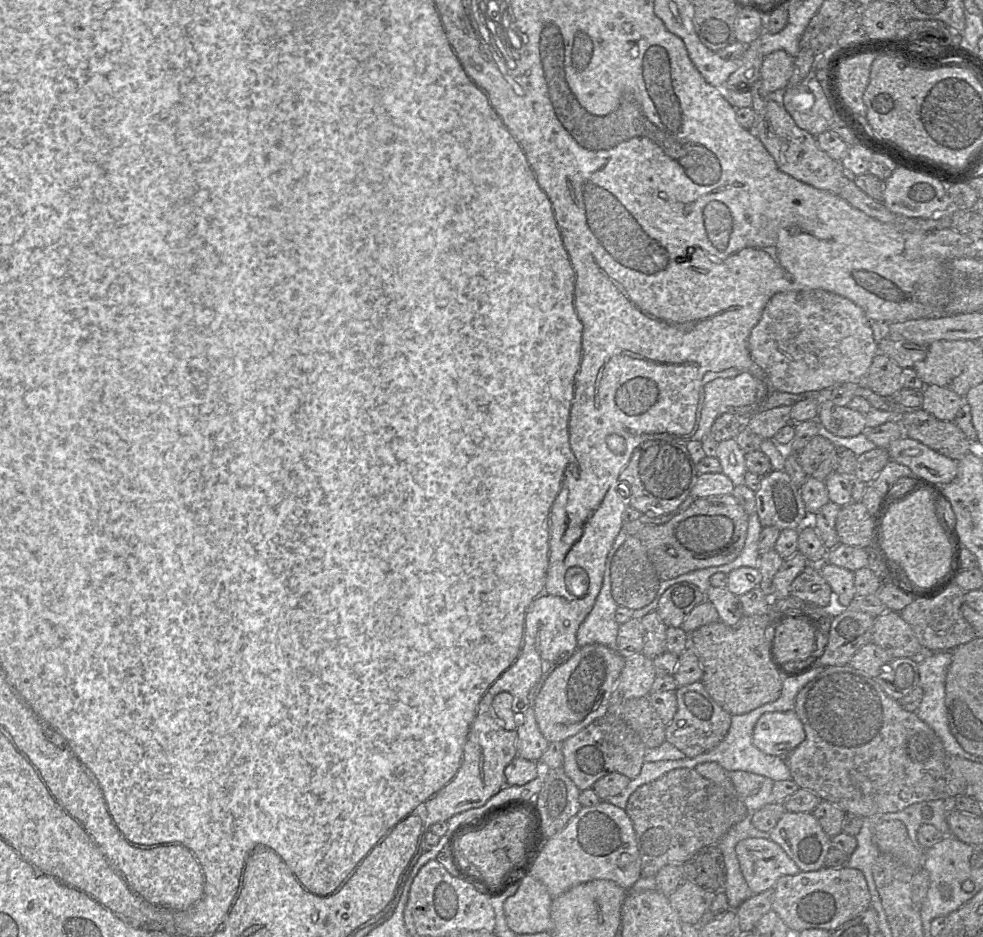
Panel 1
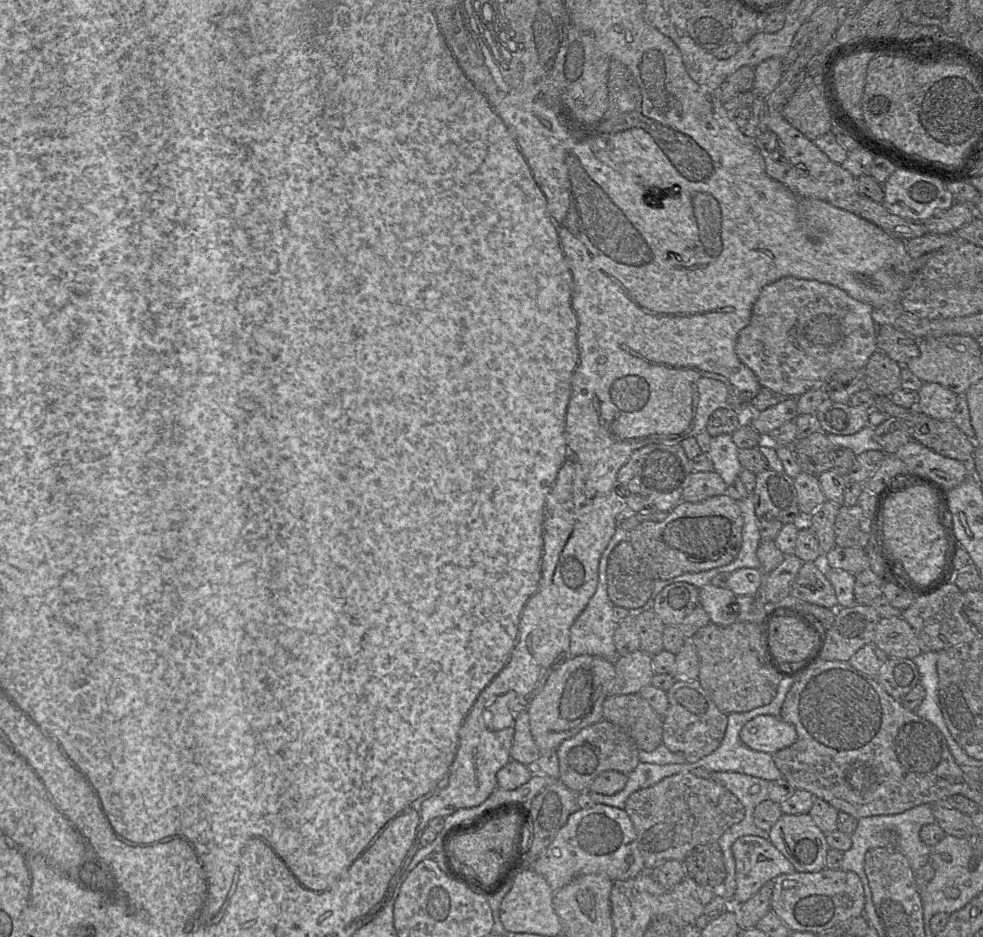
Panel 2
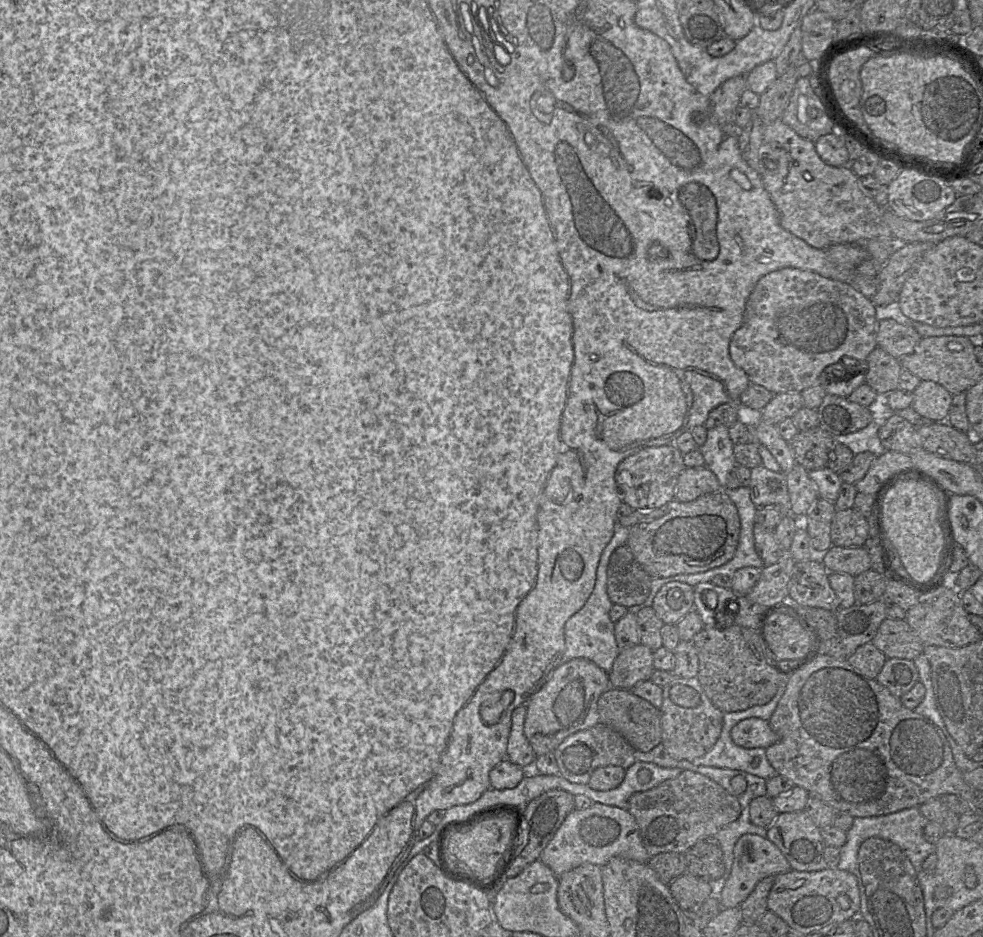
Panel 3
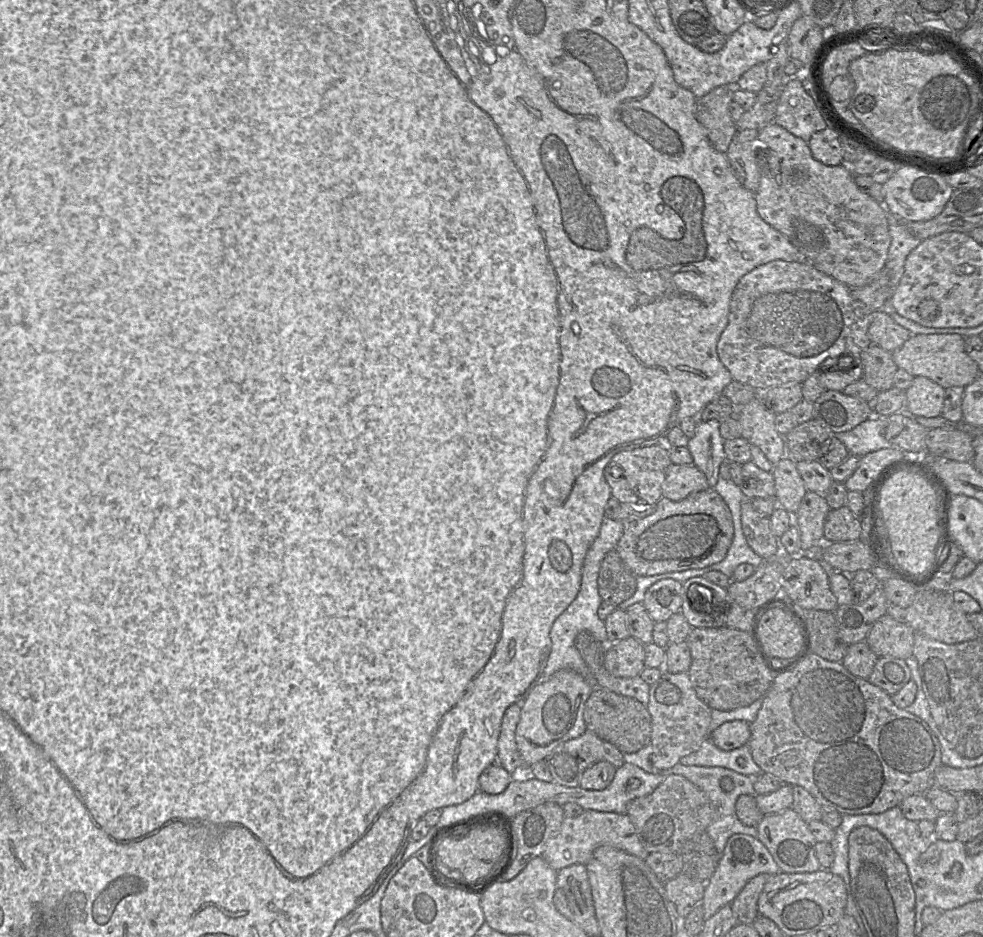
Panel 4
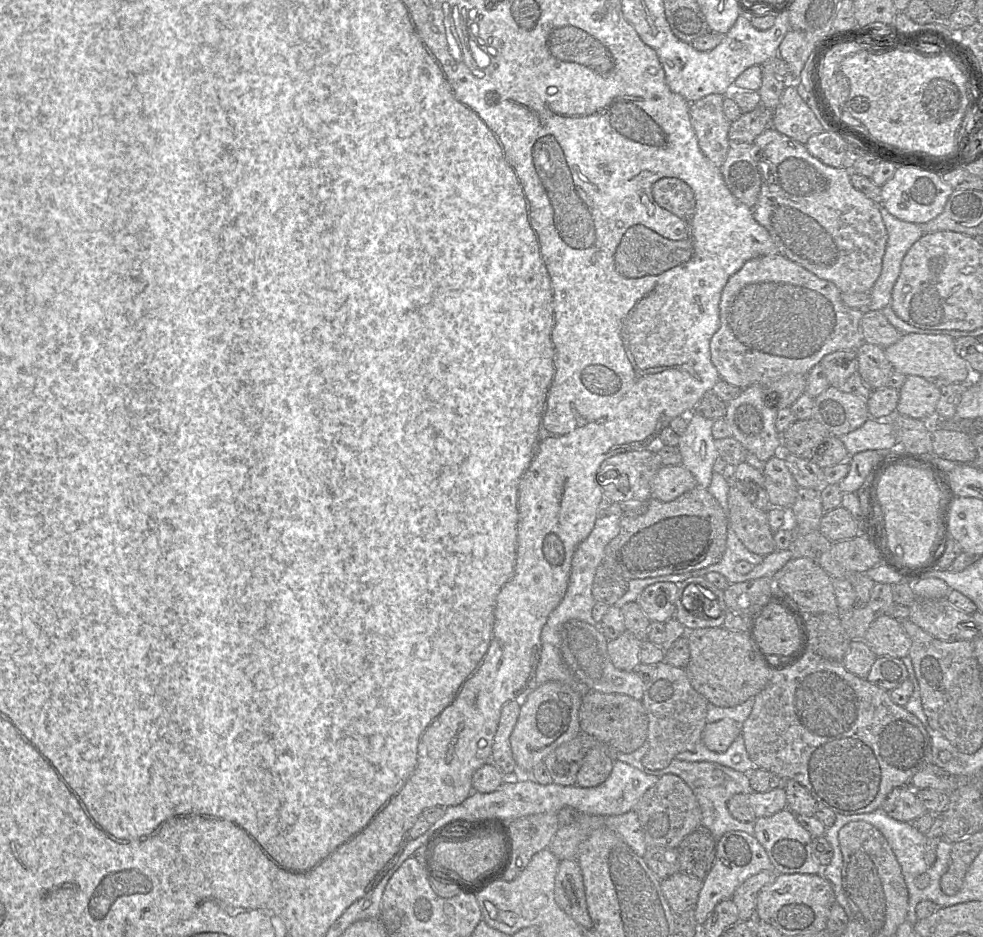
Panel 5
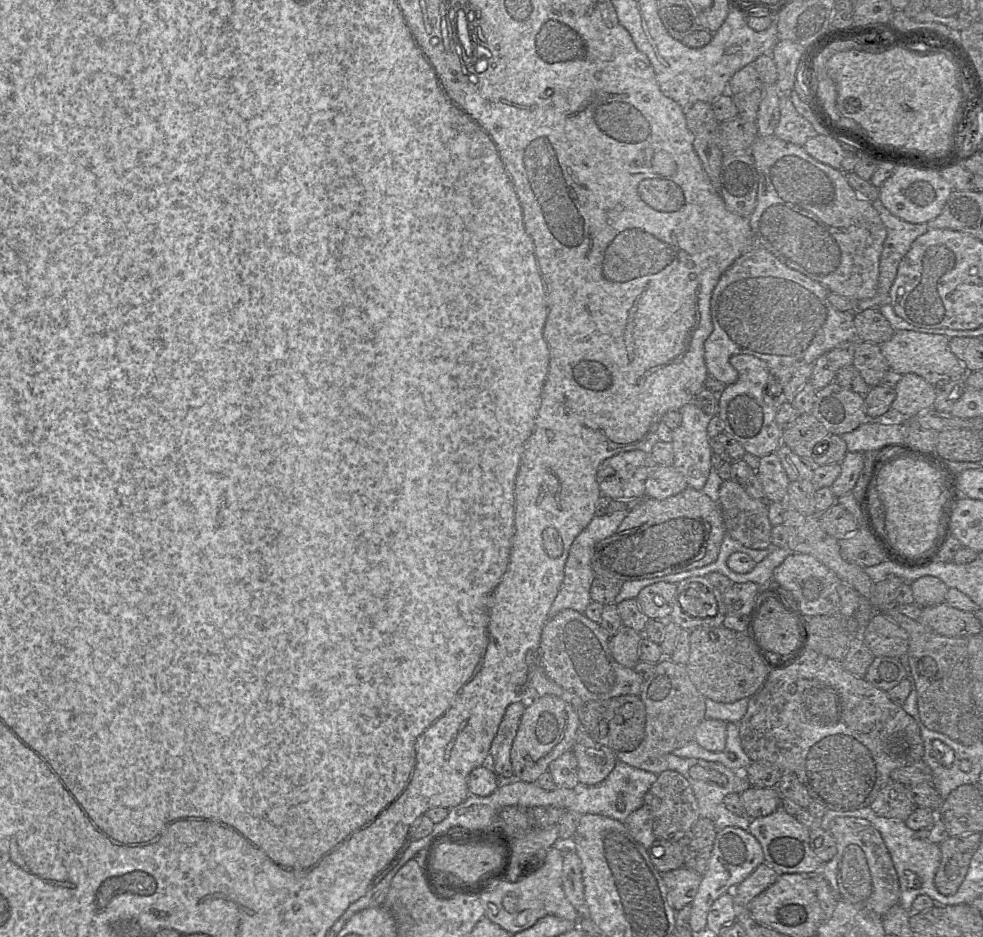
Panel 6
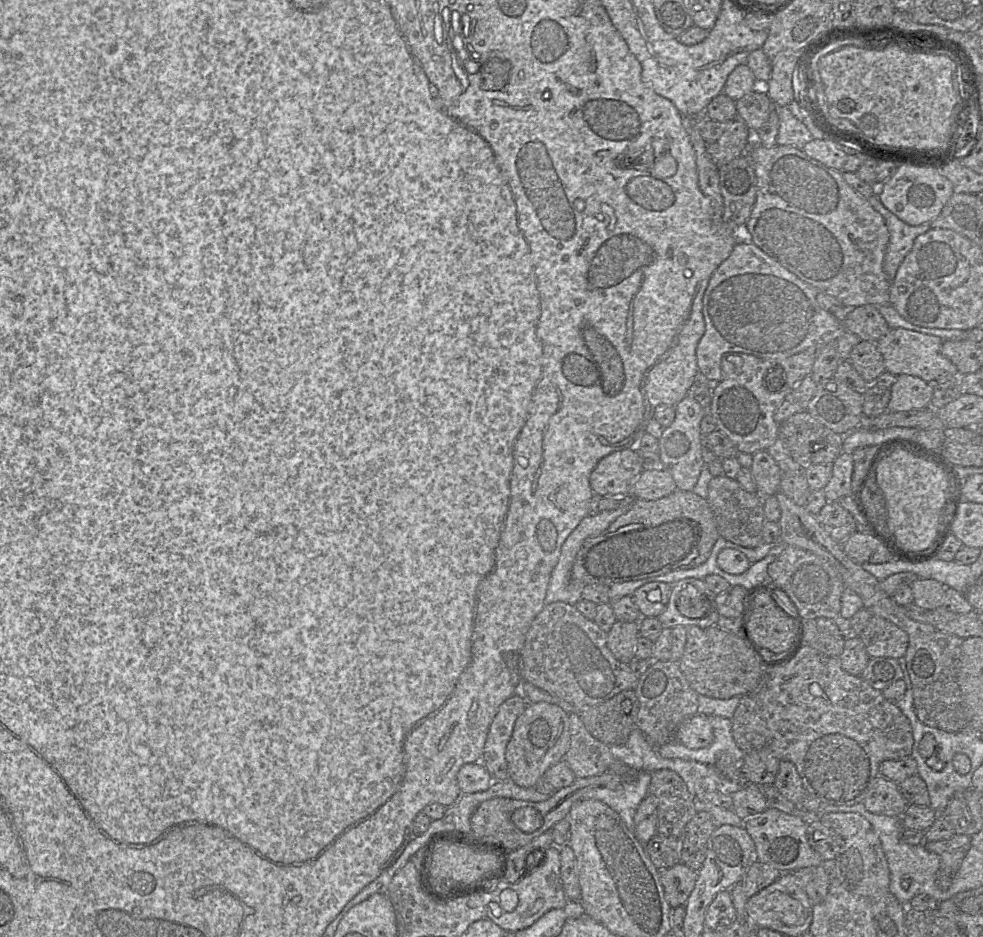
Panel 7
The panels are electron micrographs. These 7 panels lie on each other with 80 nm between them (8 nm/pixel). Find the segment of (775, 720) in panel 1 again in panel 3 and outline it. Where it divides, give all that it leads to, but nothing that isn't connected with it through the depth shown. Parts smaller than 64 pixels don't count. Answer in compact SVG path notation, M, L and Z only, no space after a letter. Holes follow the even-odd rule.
M757 717L741 720L730 734L733 742L744 748L767 748L778 739L769 722Z

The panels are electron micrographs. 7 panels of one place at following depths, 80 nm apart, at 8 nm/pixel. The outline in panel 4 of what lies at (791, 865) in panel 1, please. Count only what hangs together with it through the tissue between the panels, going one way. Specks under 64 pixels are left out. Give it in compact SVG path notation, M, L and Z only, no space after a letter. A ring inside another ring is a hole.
M736 833L729 837L717 868L711 878L705 883L704 895L701 901L704 921L725 905L730 905L746 883L759 874L773 875L779 868L765 845L750 835Z

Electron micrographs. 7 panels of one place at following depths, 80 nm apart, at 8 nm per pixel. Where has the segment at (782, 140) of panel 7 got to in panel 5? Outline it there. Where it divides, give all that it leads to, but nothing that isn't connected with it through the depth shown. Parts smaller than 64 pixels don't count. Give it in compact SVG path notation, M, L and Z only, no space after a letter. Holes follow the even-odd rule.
M788 83L774 110L771 126L805 145L808 139L824 131L813 111L800 97L796 83Z

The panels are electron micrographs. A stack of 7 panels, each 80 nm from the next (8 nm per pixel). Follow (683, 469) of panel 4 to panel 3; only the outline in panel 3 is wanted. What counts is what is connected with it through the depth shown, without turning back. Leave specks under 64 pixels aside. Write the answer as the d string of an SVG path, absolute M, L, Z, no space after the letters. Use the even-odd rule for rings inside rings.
M705 466L686 467L678 477L674 500L689 502L722 489L715 474Z

